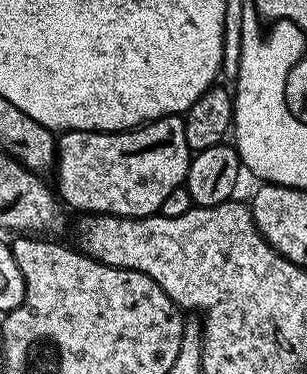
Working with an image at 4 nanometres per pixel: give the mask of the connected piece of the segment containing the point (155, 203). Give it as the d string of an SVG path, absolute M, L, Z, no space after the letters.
M184 116L161 117L157 121L147 121L144 125L137 126L136 129L125 129L121 133L92 133L91 131L71 131L70 133L60 134L57 140L57 163L55 174L57 173L56 192L60 200L66 205L69 204L73 209L81 209L82 214L96 215L99 213L110 213L116 217L151 217L161 212L163 199L171 195L171 191L182 188L185 184L185 176L188 173L191 150L187 147L187 135L185 134Z

